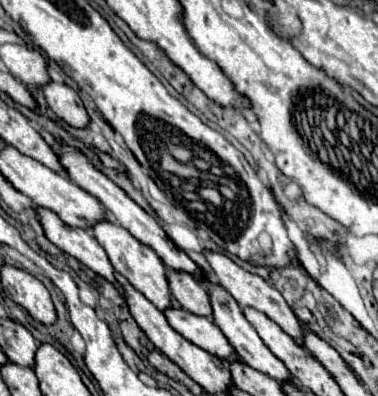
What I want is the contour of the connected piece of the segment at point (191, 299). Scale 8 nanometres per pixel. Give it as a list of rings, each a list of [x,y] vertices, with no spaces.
[[[167,269],[167,275],[171,295],[179,305],[183,305],[183,309],[201,317],[211,317],[211,301],[207,301],[207,289],[203,289],[203,285],[195,281],[195,277],[173,269]]]

